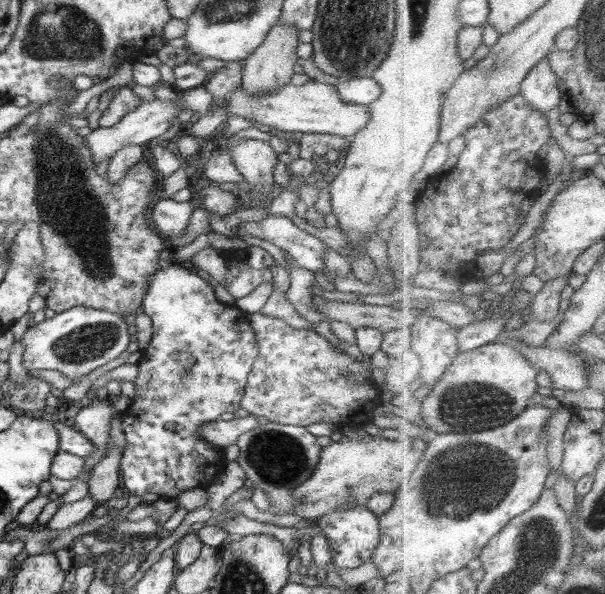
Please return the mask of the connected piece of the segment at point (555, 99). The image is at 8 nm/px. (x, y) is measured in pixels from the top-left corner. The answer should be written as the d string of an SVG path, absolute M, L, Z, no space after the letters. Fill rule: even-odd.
M550 56L532 69L523 84L523 93L528 103L542 113L552 112L561 106L564 93L558 86L561 78L550 64Z

